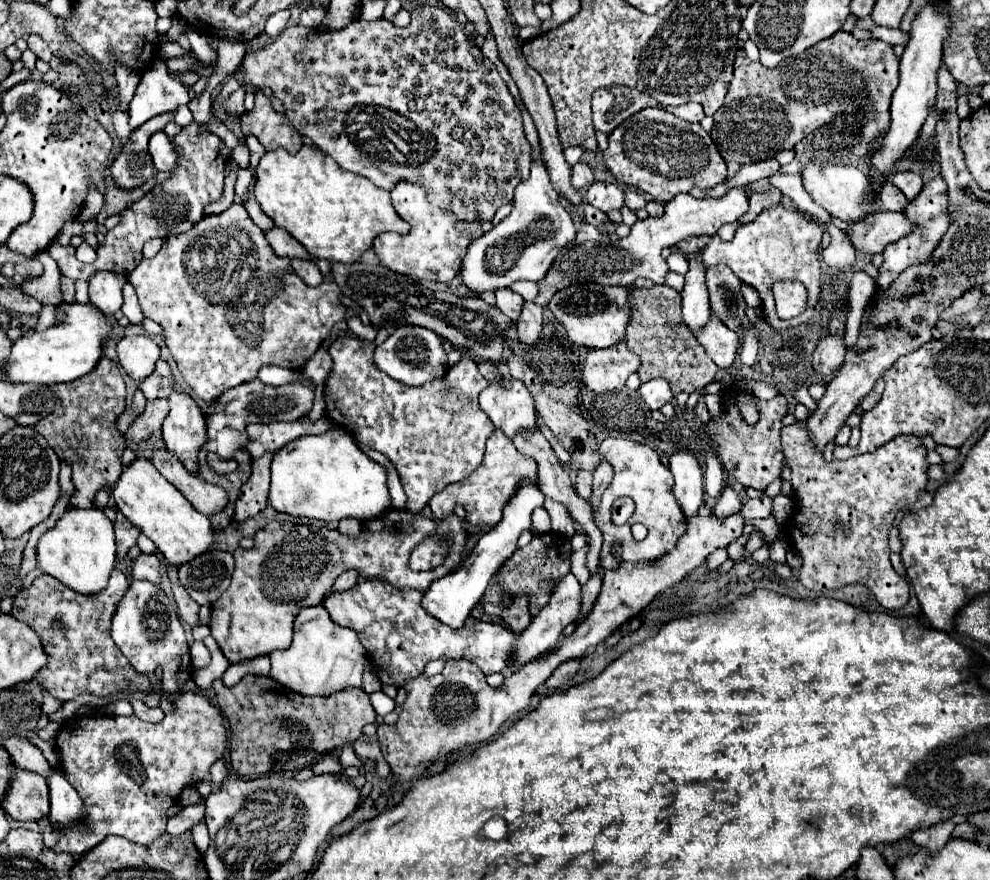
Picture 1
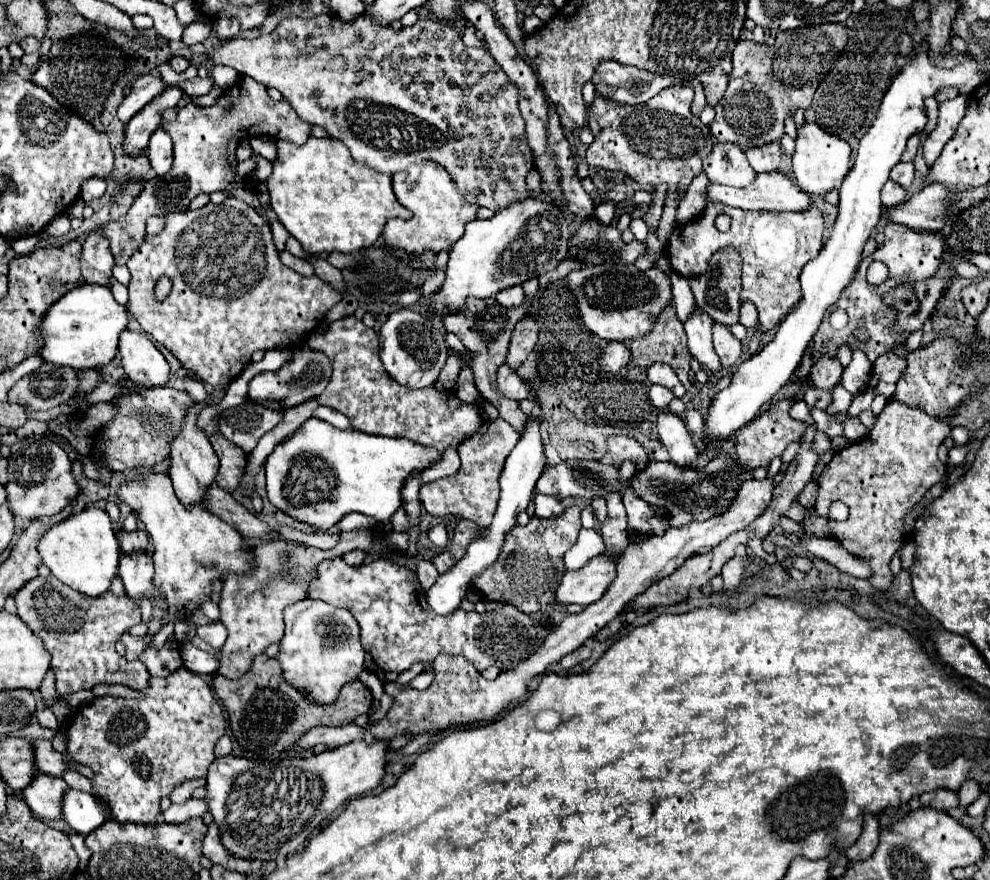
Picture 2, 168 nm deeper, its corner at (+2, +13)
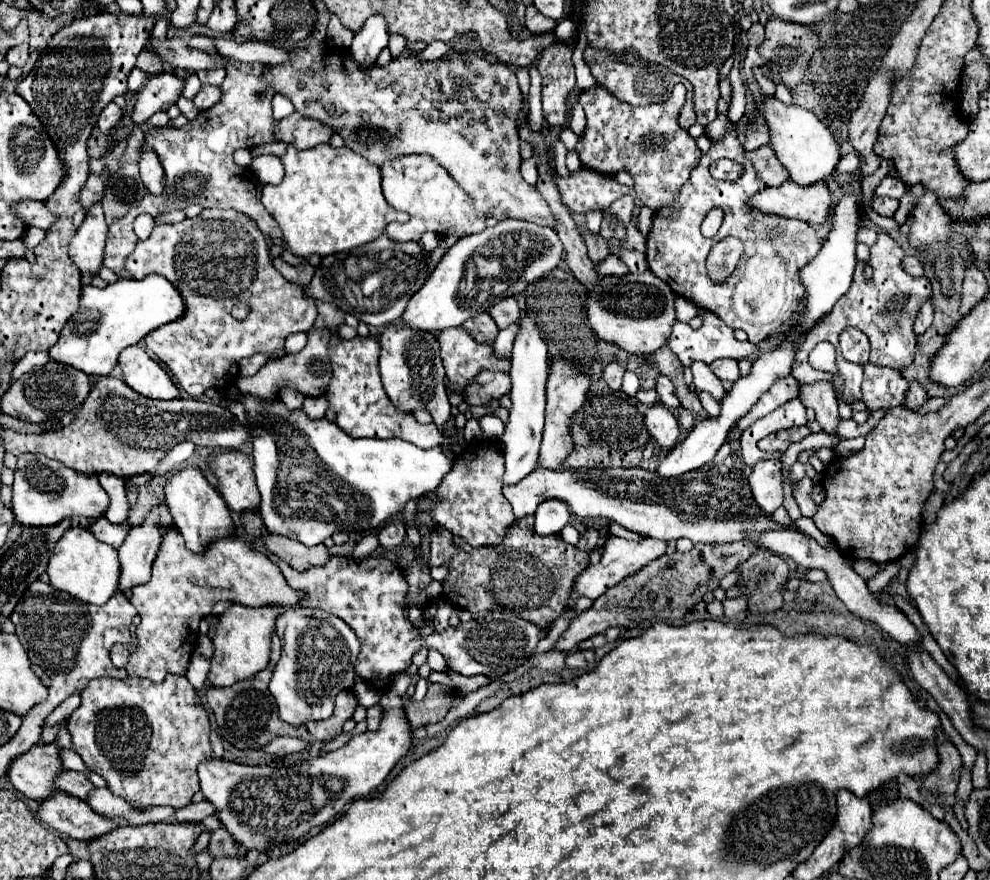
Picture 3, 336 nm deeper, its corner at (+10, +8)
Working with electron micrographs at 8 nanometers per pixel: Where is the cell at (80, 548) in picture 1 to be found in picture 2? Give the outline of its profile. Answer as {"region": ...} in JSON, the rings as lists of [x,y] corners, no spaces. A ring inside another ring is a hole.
{"region":[[[94,506],[84,508],[80,514],[66,518],[58,526],[52,526],[44,534],[38,550],[42,562],[60,582],[86,596],[102,596],[118,572],[120,546],[112,532],[110,516]]]}

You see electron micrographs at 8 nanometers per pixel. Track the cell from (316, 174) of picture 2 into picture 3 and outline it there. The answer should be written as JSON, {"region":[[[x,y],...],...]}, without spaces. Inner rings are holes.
{"region":[[[288,145],[286,153],[280,157],[284,165],[284,179],[278,185],[264,185],[262,189],[262,203],[266,211],[278,221],[284,247],[296,257],[310,257],[312,253],[318,255],[332,255],[338,251],[352,251],[356,247],[362,247],[374,239],[378,239],[384,231],[384,227],[392,221],[406,223],[408,215],[402,211],[396,211],[390,207],[382,195],[382,179],[380,169],[372,163],[368,163],[364,157],[356,155],[354,151],[346,151],[346,147],[334,149],[330,145],[316,145],[312,149],[300,151],[292,145]]]}

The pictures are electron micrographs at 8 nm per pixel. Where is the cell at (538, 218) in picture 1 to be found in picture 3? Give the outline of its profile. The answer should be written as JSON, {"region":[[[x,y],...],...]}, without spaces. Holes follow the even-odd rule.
{"region":[[[504,219],[480,233],[460,237],[440,259],[426,283],[410,297],[404,321],[422,331],[460,327],[466,319],[488,311],[506,297],[518,297],[524,289],[548,275],[562,261],[562,243],[554,229],[522,219]]]}

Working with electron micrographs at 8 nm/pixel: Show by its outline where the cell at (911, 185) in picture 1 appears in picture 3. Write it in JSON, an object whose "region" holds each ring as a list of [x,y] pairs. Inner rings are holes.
{"region":[[[888,175],[874,191],[880,197],[892,197],[892,199],[900,199],[906,193],[906,183],[900,177],[892,177]]]}

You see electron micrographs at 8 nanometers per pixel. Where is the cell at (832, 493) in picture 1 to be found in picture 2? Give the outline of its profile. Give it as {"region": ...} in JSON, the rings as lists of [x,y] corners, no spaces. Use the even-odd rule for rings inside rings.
{"region":[[[888,400],[884,410],[878,416],[876,426],[870,430],[870,434],[854,444],[848,444],[844,450],[838,450],[832,458],[832,462],[826,466],[824,474],[818,480],[818,500],[816,500],[816,512],[820,516],[828,516],[830,504],[834,500],[844,502],[850,508],[850,516],[844,522],[830,520],[832,526],[832,536],[838,540],[850,554],[856,558],[862,558],[870,564],[872,568],[872,578],[870,584],[876,590],[886,590],[892,582],[892,572],[888,570],[888,564],[892,556],[900,550],[900,546],[906,540],[906,524],[904,516],[920,502],[920,498],[936,484],[942,480],[946,474],[946,466],[938,460],[938,446],[950,436],[950,422],[946,418],[932,418],[920,408],[910,408],[898,400]]]}

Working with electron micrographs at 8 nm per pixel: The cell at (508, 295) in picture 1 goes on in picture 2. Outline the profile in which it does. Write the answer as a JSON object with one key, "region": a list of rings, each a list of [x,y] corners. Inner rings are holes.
{"region":[[[512,286],[510,290],[502,290],[502,294],[498,294],[496,300],[504,308],[518,308],[524,302],[524,290],[522,290],[522,286]]]}

